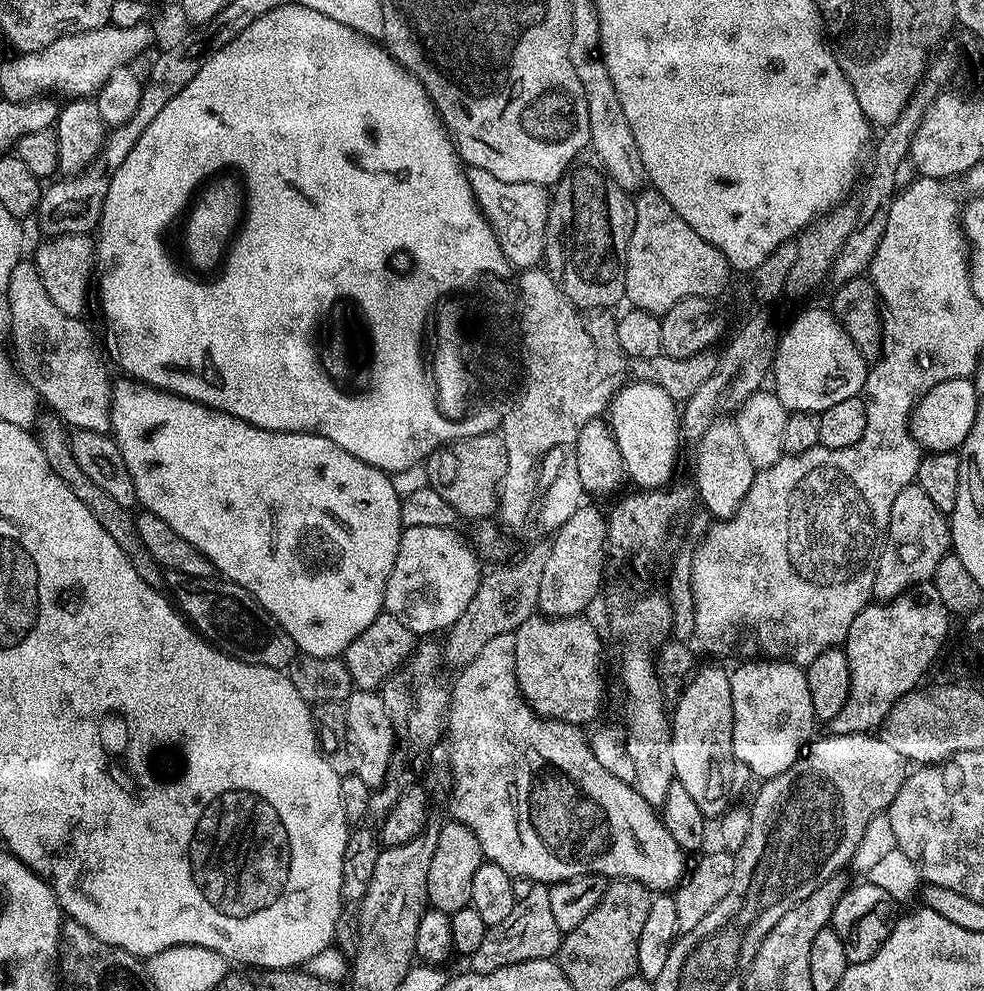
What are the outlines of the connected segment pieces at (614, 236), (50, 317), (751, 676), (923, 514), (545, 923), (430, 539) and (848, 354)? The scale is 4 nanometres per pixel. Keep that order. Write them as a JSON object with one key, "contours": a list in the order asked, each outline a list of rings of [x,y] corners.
{"contours":[[[[576,166],[565,172],[564,177],[557,180],[554,185],[554,191],[551,193],[550,203],[548,205],[548,225],[546,226],[546,238],[544,239],[543,263],[546,265],[547,271],[552,273],[553,280],[560,285],[563,296],[576,308],[581,310],[589,310],[588,308],[612,308],[619,300],[623,301],[625,299],[626,254],[628,253],[628,239],[634,230],[634,222],[636,221],[636,205],[630,199],[629,193],[623,192],[599,167],[580,167]]],[[[21,258],[10,270],[10,286],[8,287],[8,305],[10,306],[10,352],[14,357],[17,372],[24,377],[37,396],[45,405],[53,408],[55,415],[65,425],[82,432],[107,433],[110,428],[110,403],[112,387],[108,372],[104,369],[104,360],[96,349],[96,340],[92,332],[77,316],[67,316],[54,306],[50,294],[46,294],[46,286],[42,286],[42,278],[38,274],[35,263],[31,259]]],[[[752,658],[737,664],[730,672],[732,755],[761,781],[769,780],[794,766],[809,739],[814,715],[807,674],[788,660]]],[[[913,482],[905,486],[902,494],[894,498],[894,506],[890,506],[888,530],[876,561],[873,597],[877,601],[887,602],[917,584],[931,581],[934,570],[938,570],[938,562],[949,555],[951,542],[949,517],[934,506],[919,484]]],[[[533,883],[529,888],[532,889],[517,899],[514,910],[510,910],[510,915],[504,921],[487,929],[482,946],[471,954],[471,971],[493,972],[502,970],[502,966],[514,966],[527,960],[550,960],[559,953],[562,934],[550,910],[548,888],[538,883]]],[[[414,526],[404,528],[400,533],[398,558],[394,558],[394,570],[390,570],[390,578],[384,591],[384,611],[398,618],[398,622],[402,622],[402,626],[406,626],[413,634],[443,633],[451,628],[454,622],[458,622],[458,618],[462,618],[462,610],[470,606],[470,598],[474,598],[478,590],[482,571],[480,572],[480,564],[476,561],[477,553],[473,545],[468,545],[456,531],[455,527]]],[[[827,307],[808,308],[805,312],[798,313],[793,318],[792,325],[781,336],[779,333],[774,347],[776,356],[772,359],[770,380],[771,383],[776,383],[774,385],[776,397],[789,413],[819,414],[830,406],[835,406],[837,402],[843,402],[846,398],[860,396],[863,393],[868,378],[869,361],[864,359],[858,346],[854,346],[850,334],[846,334],[844,325],[832,315]]]]}

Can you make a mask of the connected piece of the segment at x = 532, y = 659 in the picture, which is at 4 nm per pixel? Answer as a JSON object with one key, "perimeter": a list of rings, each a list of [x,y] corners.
{"perimeter":[[[537,614],[516,628],[516,677],[524,700],[550,720],[591,725],[604,704],[604,676],[600,673],[600,636],[583,615]]]}

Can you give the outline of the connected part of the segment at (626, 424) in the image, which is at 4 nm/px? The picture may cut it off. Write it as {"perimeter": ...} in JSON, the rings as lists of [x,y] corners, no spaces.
{"perimeter":[[[637,379],[625,384],[621,392],[616,393],[615,400],[610,405],[610,423],[614,438],[622,454],[622,462],[627,472],[627,479],[636,483],[640,490],[660,490],[672,480],[676,472],[676,459],[680,456],[680,416],[676,413],[677,401],[662,390],[662,386],[652,384],[648,380]]]}

